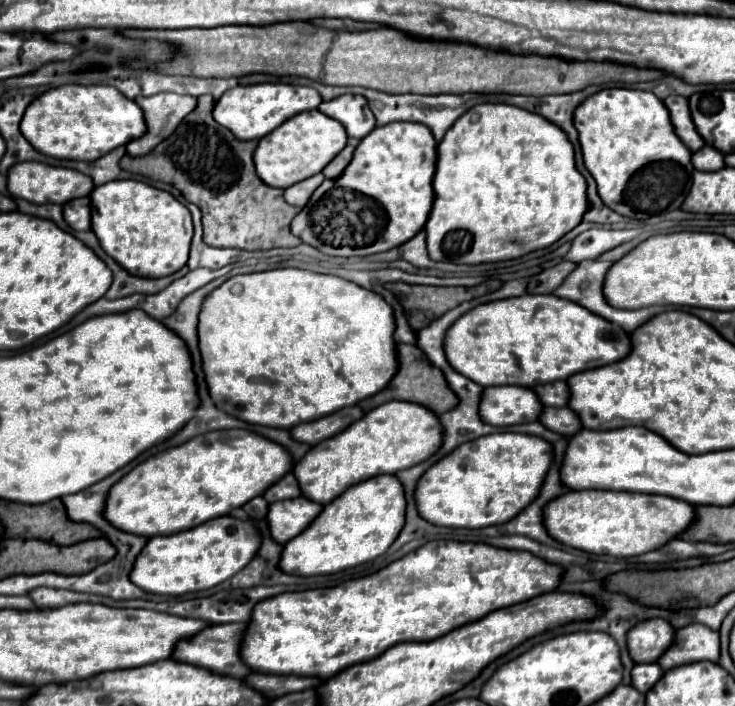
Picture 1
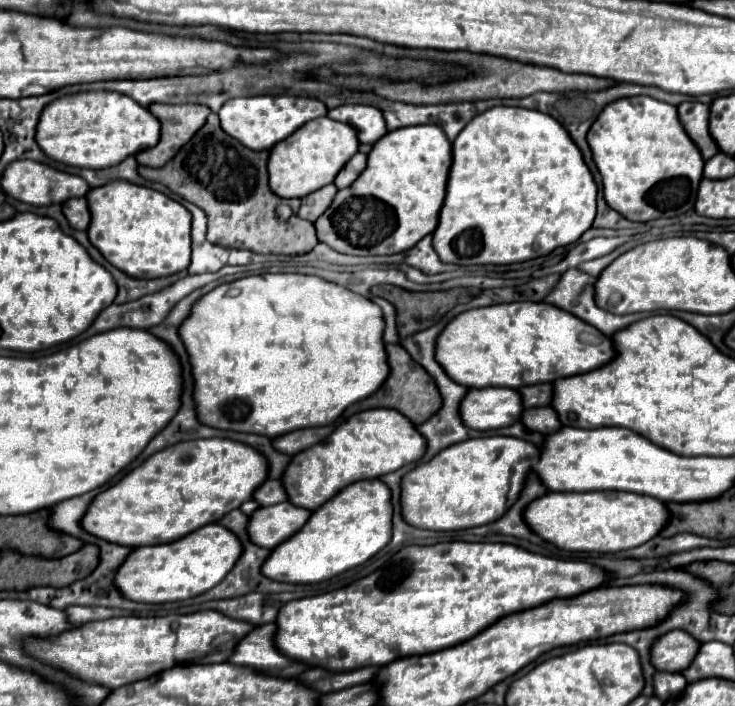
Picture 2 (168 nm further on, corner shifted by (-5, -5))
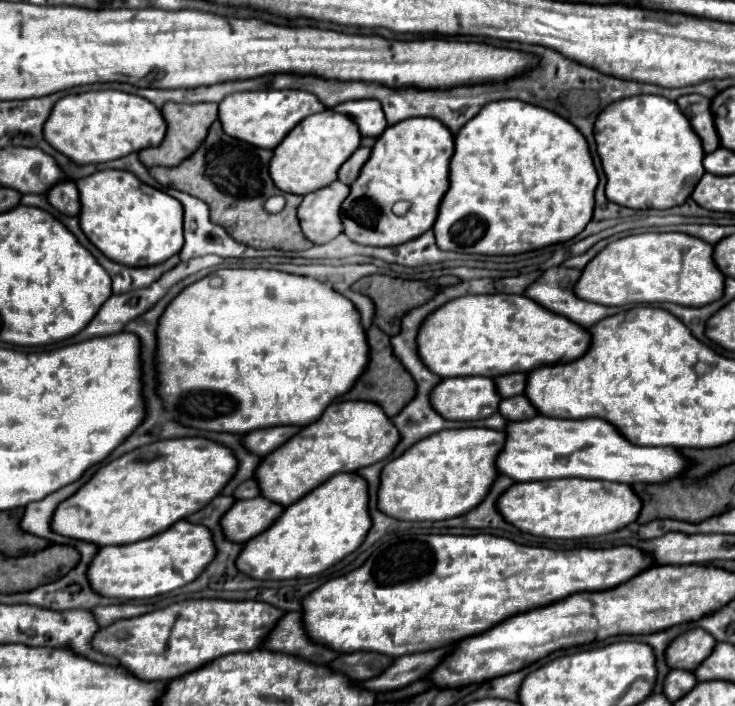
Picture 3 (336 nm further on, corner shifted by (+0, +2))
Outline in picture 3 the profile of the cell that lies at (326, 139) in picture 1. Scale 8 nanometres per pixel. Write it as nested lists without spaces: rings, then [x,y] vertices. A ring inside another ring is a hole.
[[[326,109],[298,123],[298,127],[294,127],[294,131],[282,139],[270,159],[270,177],[280,191],[306,195],[336,181],[338,167],[358,149],[358,143],[360,131],[356,123],[348,115],[338,115],[332,109]]]

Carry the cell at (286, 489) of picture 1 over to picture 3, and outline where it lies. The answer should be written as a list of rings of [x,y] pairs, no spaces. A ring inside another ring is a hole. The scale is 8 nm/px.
[[[256,479],[244,481],[244,483],[234,491],[234,497],[236,497],[236,499],[252,499],[252,497],[258,497],[258,495],[260,495],[260,489],[258,489]]]

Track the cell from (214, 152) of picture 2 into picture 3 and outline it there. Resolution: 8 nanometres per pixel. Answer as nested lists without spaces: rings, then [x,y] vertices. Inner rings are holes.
[[[214,121],[214,123],[210,125],[210,129],[208,129],[208,135],[206,135],[206,139],[202,141],[202,145],[200,145],[200,147],[198,147],[198,149],[196,149],[196,151],[194,151],[194,153],[192,153],[190,157],[186,157],[186,159],[184,159],[184,161],[182,161],[180,165],[176,165],[176,167],[152,167],[152,169],[150,169],[150,175],[152,175],[152,177],[154,177],[156,181],[160,181],[162,185],[168,185],[168,187],[174,187],[174,189],[178,189],[178,191],[184,191],[184,193],[188,193],[188,195],[194,195],[194,197],[198,197],[198,199],[202,199],[202,201],[204,201],[204,203],[206,203],[206,205],[210,207],[210,221],[212,221],[212,223],[216,223],[216,225],[220,225],[220,227],[224,227],[224,229],[228,231],[228,235],[230,235],[230,237],[234,237],[236,241],[240,241],[240,243],[244,243],[244,245],[248,245],[248,247],[254,247],[254,249],[282,249],[282,251],[304,251],[304,249],[310,249],[310,247],[312,247],[312,241],[308,241],[308,239],[304,237],[304,233],[302,233],[302,229],[300,229],[300,225],[298,225],[298,217],[296,217],[296,207],[300,205],[300,201],[302,201],[302,197],[300,197],[300,195],[286,195],[286,193],[282,193],[280,189],[276,189],[276,185],[272,183],[272,179],[270,179],[270,175],[268,175],[268,161],[270,161],[270,157],[272,157],[272,151],[266,151],[266,149],[258,149],[258,147],[250,147],[248,143],[242,143],[242,141],[238,141],[238,139],[234,139],[234,137],[230,137],[230,139],[228,139],[228,135],[226,135],[226,133],[222,131],[222,127],[220,127],[220,121]],[[280,193],[282,193],[282,195],[286,197],[286,207],[284,207],[284,209],[282,209],[280,213],[276,213],[276,215],[268,215],[268,213],[264,211],[264,201],[266,201],[266,199],[268,199],[270,195],[280,195]]]

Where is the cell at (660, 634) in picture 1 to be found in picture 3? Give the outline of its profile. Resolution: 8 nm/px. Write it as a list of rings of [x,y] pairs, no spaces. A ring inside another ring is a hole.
[[[688,629],[666,647],[666,663],[670,669],[692,671],[702,663],[702,659],[706,659],[706,655],[710,655],[714,643],[716,639],[708,631]]]

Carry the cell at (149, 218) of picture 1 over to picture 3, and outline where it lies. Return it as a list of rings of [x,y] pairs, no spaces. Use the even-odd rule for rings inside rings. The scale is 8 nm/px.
[[[104,169],[76,181],[80,191],[80,227],[108,259],[128,267],[158,265],[180,253],[184,245],[184,211],[178,199],[138,181],[130,171]]]

